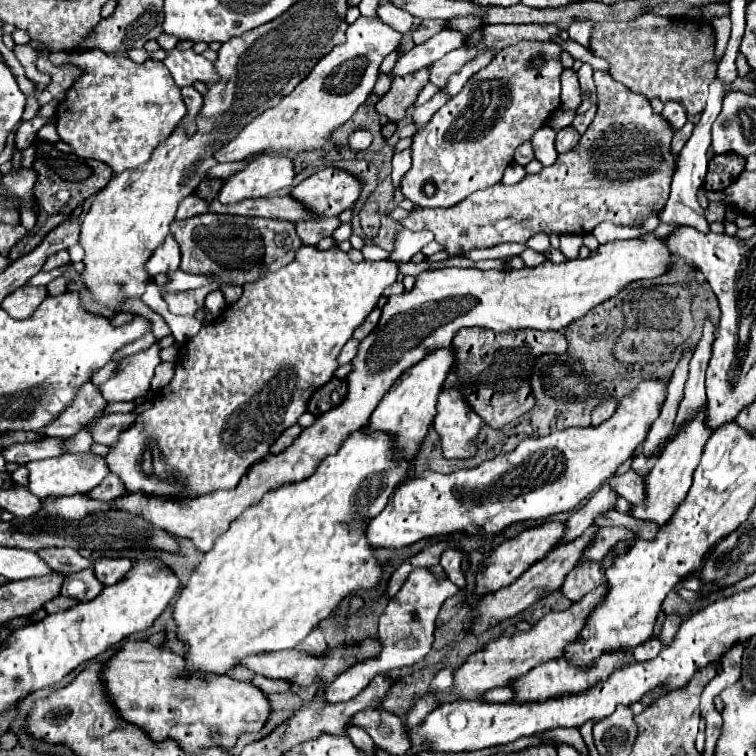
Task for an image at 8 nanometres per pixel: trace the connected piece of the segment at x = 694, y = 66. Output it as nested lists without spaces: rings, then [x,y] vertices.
[[[643,15],[635,21],[613,21],[613,23],[595,23],[591,45],[589,49],[607,59],[611,63],[611,77],[627,85],[633,93],[641,93],[647,99],[659,97],[665,101],[681,101],[689,115],[697,115],[705,109],[707,101],[707,87],[717,75],[717,61],[713,57],[715,39],[711,33],[711,25],[707,21],[691,21],[691,19],[677,19],[677,17],[663,17],[663,15]]]

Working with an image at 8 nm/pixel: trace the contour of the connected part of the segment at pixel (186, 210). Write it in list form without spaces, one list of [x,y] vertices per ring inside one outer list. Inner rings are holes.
[[[191,195],[191,197],[187,197],[187,199],[181,201],[175,219],[189,219],[189,217],[193,217],[193,215],[205,213],[207,209],[209,209],[209,203],[207,203],[205,199],[201,199],[199,195]]]

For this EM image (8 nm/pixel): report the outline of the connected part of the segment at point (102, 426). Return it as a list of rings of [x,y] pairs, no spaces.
[[[109,413],[107,417],[99,421],[91,421],[87,425],[91,425],[93,441],[111,447],[113,443],[117,443],[117,437],[125,429],[129,429],[129,425],[133,425],[133,421],[135,421],[133,413]]]

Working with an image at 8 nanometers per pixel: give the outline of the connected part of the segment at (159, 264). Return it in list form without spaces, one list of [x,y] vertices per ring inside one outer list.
[[[169,235],[165,239],[165,243],[153,253],[153,257],[149,257],[149,261],[145,263],[145,271],[155,277],[159,273],[169,273],[173,269],[179,267],[181,261],[181,253],[179,253],[179,245],[173,239],[173,235]]]

